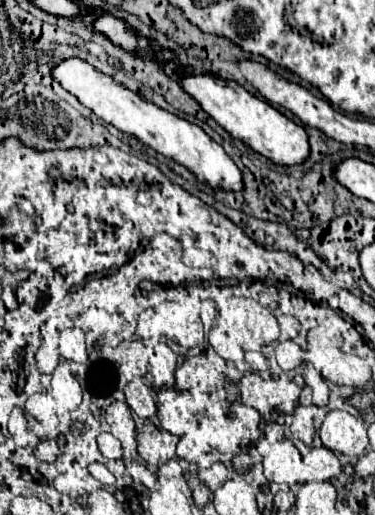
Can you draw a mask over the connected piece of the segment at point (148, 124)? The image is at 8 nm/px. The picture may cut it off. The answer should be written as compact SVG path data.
M65 58L51 70L51 74L67 92L77 96L83 106L93 110L107 124L113 124L121 132L139 138L143 144L151 146L153 150L161 152L163 156L173 158L175 162L187 166L189 170L193 170L199 176L199 180L211 184L213 188L225 188L225 190L241 190L243 188L241 172L235 166L235 162L199 126L159 108L153 102L147 102L139 92L133 92L125 84L117 82L113 76L103 74L101 70L91 66L87 60Z

